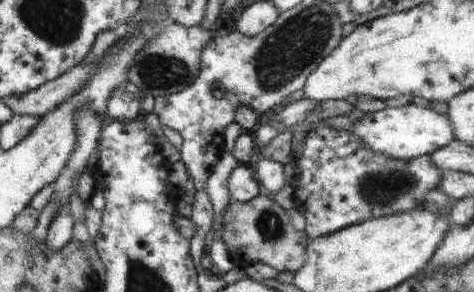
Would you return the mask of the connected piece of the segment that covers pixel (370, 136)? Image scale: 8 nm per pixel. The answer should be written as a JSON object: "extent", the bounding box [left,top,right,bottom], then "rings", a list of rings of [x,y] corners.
{"extent":[351,104,455,160],"rings":[[[414,104],[402,107],[386,107],[381,111],[367,113],[363,120],[355,122],[351,132],[364,147],[372,151],[396,159],[411,160],[425,155],[431,155],[437,149],[447,146],[455,140],[454,128],[448,114],[436,112],[431,107],[421,107]]]}

